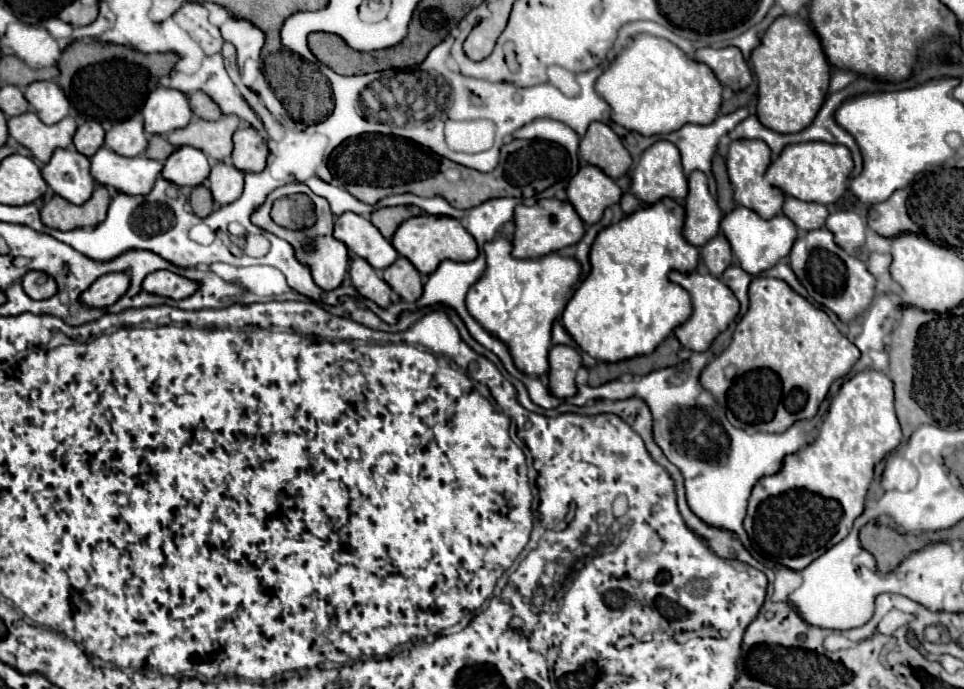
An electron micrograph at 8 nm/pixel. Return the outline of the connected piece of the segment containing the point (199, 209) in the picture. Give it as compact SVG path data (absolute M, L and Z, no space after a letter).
M204 185L194 187L190 193L190 205L198 217L208 217L212 213L212 207L214 207L214 199L212 199L210 189Z

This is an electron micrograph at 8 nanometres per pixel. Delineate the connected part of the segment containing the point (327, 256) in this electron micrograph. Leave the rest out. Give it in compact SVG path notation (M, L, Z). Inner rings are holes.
M290 183L290 185L282 185L282 187L278 187L278 189L274 189L274 191L268 195L268 199L264 201L264 205L262 205L260 209L256 209L256 213L252 215L252 223L254 223L256 227L260 227L260 229L264 229L264 231L270 231L270 233L274 233L276 237L288 241L288 243L296 249L298 259L310 267L312 277L314 277L314 283L316 283L320 289L332 291L332 289L336 289L336 287L344 281L344 275L346 275L346 271L348 271L348 247L332 235L334 219L332 219L328 201L322 199L322 197L318 197L318 195L314 195L308 185L304 185L304 183ZM294 193L306 193L306 195L314 201L314 205L316 205L316 215L318 215L318 223L316 223L312 229L290 231L290 229L284 229L284 227L280 227L280 225L276 225L276 223L270 219L270 209L272 209L274 199L284 197L284 195L294 195ZM306 241L310 241L312 249L304 249Z

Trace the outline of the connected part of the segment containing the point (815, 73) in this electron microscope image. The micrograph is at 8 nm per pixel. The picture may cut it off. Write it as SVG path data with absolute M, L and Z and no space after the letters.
M798 15L778 17L766 29L762 43L752 51L752 65L758 77L760 123L778 133L798 133L808 127L830 87L830 65L812 25Z

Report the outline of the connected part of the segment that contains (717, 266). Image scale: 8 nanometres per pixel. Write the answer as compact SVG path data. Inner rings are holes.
M718 233L716 237L712 237L712 241L708 241L704 247L700 247L700 255L702 255L702 261L706 263L708 271L714 277L720 277L724 273L724 269L732 263L732 247L730 247L728 239L724 237L724 233Z

